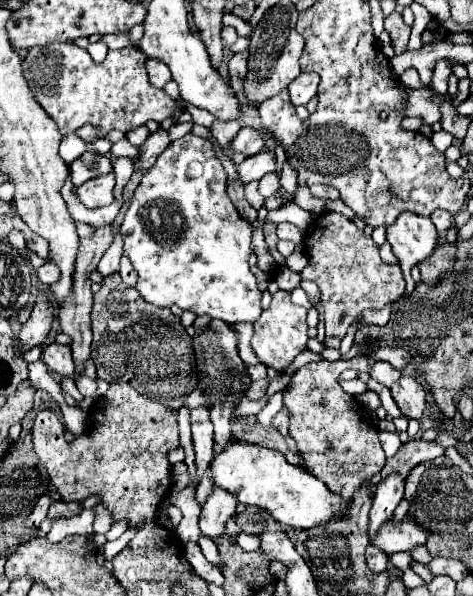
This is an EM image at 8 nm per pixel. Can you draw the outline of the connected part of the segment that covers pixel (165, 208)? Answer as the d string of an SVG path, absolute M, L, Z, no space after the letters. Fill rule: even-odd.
M185 134L183 138L171 142L165 148L165 152L157 158L155 166L143 176L139 188L133 194L133 202L125 214L125 220L121 224L121 236L125 240L123 250L129 256L133 270L139 276L135 286L139 296L145 302L159 308L169 308L171 304L177 304L181 310L191 310L197 316L207 314L227 324L255 322L261 314L261 292L257 288L255 276L249 270L247 258L251 248L251 232L253 228L262 228L265 222L289 222L302 230L307 230L313 220L308 211L293 202L280 209L269 211L264 221L249 222L241 218L231 198L227 196L227 172L221 160L215 156L213 142L209 138L201 138L195 134ZM173 218L181 218L185 226L185 232L181 236L175 228Z

